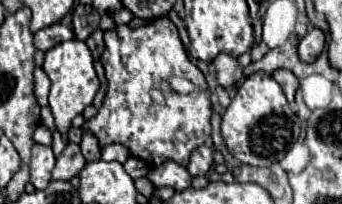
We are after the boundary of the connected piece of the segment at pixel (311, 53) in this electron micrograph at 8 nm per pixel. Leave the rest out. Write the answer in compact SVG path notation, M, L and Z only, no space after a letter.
M310 29L308 35L300 41L298 45L298 55L304 63L314 63L316 57L322 53L324 49L324 43L326 43L326 37L320 29Z

